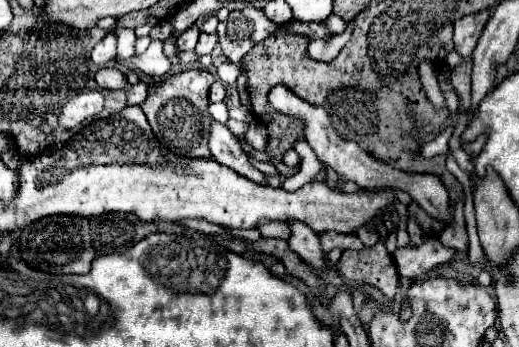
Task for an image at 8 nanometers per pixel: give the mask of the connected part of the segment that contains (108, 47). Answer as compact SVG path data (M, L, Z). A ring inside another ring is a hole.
M107 34L107 36L93 48L91 60L101 66L101 64L105 64L105 62L109 62L109 60L115 58L115 48L117 48L117 38L115 38L115 34Z

